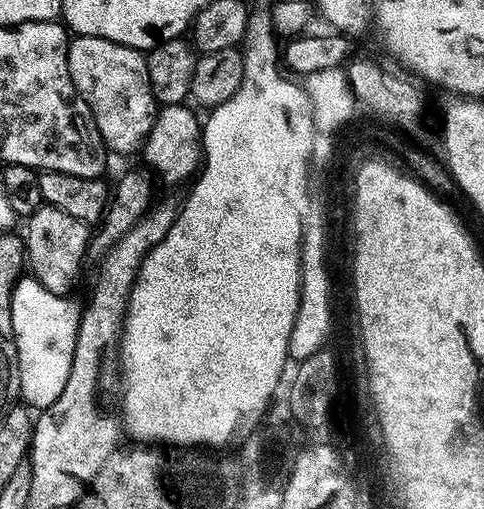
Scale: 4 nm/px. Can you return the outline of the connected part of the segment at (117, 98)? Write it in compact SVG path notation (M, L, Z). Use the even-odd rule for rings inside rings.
M80 36L70 42L70 73L78 95L92 110L102 142L111 153L134 152L146 143L160 105L152 94L147 57L104 38Z

